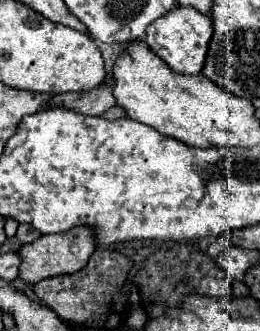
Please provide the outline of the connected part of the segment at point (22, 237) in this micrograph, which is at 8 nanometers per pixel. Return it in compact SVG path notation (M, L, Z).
M20 223L20 225L18 225L18 233L16 233L16 237L18 237L20 243L32 243L34 239L40 237L40 233L36 233L36 231L32 229L32 225L28 225L28 223Z

